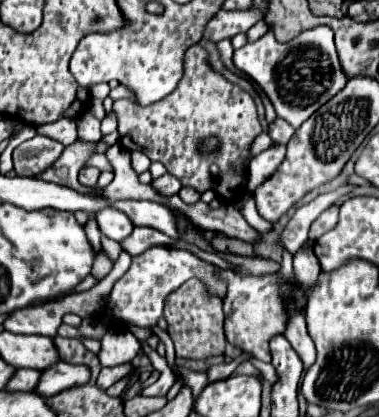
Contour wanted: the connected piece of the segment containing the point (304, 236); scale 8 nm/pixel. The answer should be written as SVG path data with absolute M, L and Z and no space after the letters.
M345 184L327 194L320 194L312 202L300 206L282 232L284 248L290 250L292 254L296 254L300 250L300 246L308 240L308 228L320 216L320 212L324 212L330 204L334 204L338 198L349 194L355 187L352 184Z

